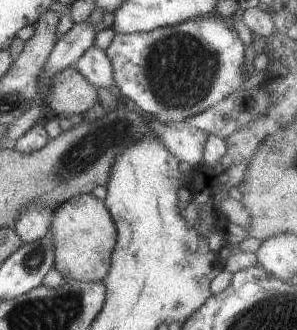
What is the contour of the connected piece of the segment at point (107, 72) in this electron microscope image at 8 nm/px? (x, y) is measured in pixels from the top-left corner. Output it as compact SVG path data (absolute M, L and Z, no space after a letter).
M97 45L92 46L82 54L82 58L73 65L82 77L86 78L94 88L111 90L114 83L113 69L105 50Z

